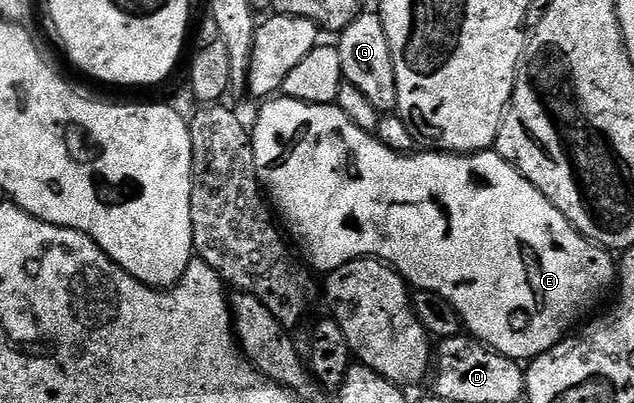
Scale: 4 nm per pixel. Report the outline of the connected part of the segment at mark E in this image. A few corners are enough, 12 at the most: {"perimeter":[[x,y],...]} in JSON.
{"perimeter":[[279,95],[259,184],[361,257],[540,357],[616,284],[500,153],[398,153]]}

